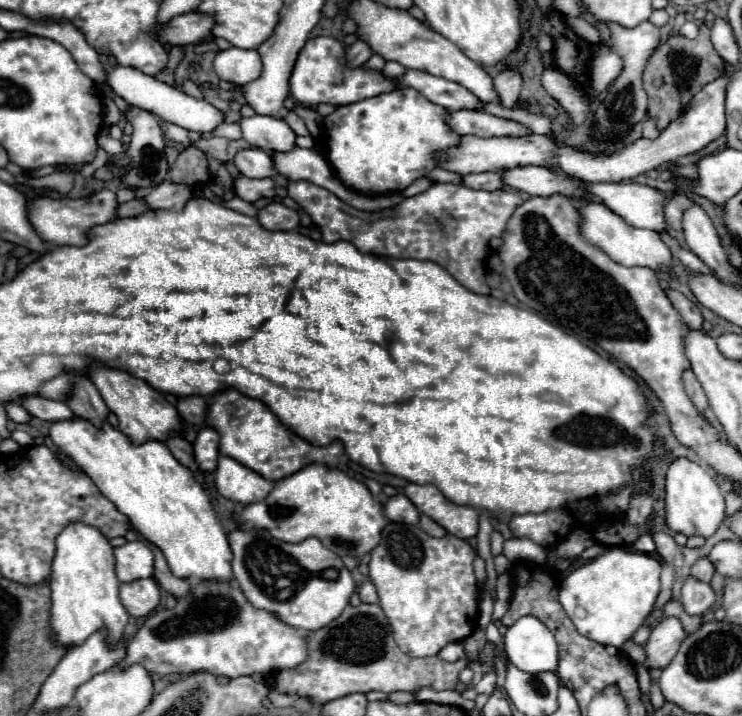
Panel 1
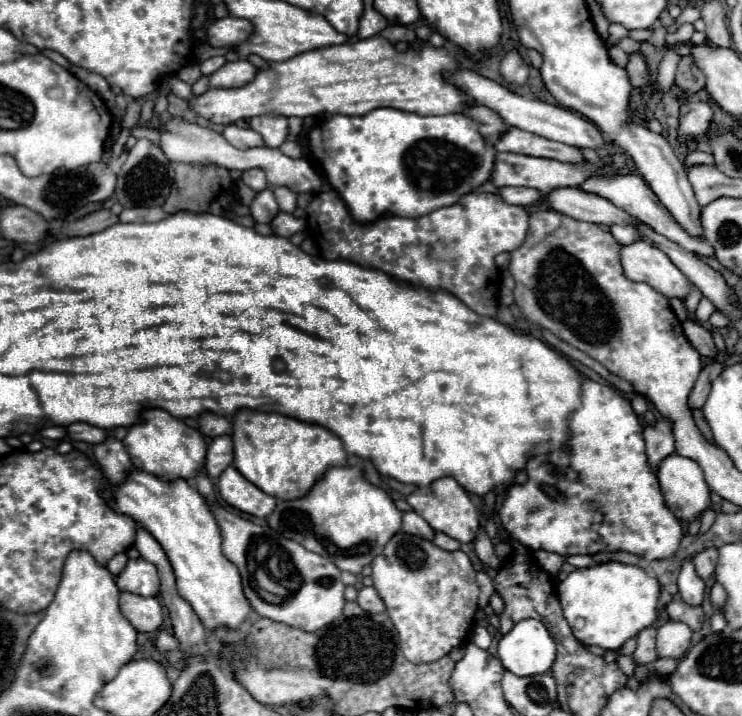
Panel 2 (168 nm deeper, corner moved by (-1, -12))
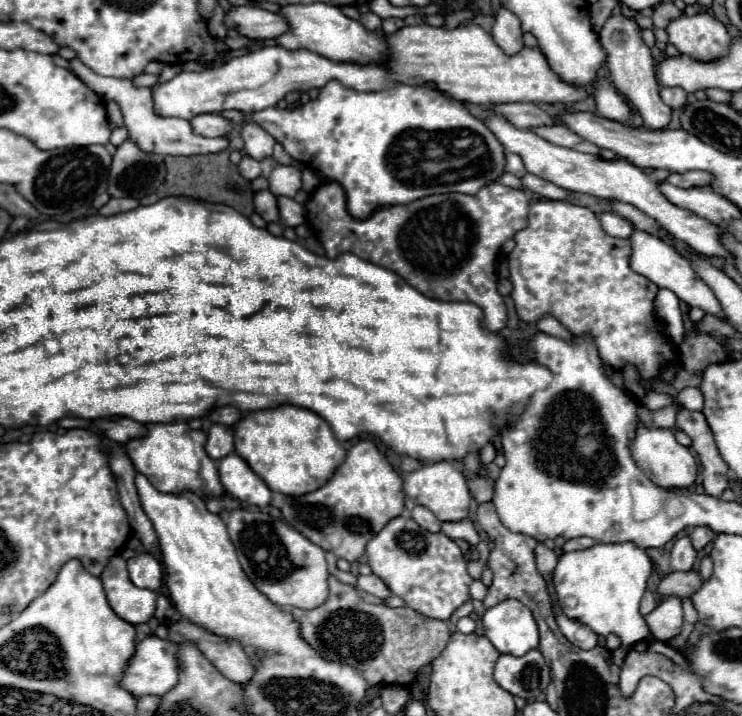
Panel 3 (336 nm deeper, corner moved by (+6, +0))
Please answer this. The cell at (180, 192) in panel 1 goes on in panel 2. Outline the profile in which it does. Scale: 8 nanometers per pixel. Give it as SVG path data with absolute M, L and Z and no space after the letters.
M161 206L153 208L125 208L119 214L121 222L159 222L167 218L167 212Z

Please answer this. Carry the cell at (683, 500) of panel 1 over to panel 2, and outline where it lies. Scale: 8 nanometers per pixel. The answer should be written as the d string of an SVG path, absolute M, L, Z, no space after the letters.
M679 454L667 456L657 470L657 480L667 508L679 520L693 522L711 508L711 490L693 460Z

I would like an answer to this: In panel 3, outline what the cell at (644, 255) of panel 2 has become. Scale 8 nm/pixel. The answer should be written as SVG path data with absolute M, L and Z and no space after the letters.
M636 230L632 236L632 258L630 258L630 266L646 276L648 280L652 280L658 288L668 288L672 290L682 302L686 302L688 306L696 306L700 310L704 310L706 314L712 314L716 318L722 318L726 320L724 312L722 312L722 306L718 302L718 298L714 296L712 288L708 284L704 284L704 280L696 274L696 270L692 268L690 260L684 258L672 244L668 244L666 240L654 236L654 234L648 234L648 232L642 232L642 230Z

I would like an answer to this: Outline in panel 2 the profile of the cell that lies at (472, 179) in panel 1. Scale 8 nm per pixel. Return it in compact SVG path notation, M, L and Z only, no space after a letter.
M507 186L507 188L499 188L497 194L503 198L503 202L519 204L519 206L527 206L527 204L533 204L533 202L543 198L543 194L535 188L511 188L511 186Z

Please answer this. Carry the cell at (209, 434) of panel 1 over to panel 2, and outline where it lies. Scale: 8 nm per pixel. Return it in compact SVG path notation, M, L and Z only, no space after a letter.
M217 436L207 448L205 472L209 478L217 478L233 462L233 444L231 436Z

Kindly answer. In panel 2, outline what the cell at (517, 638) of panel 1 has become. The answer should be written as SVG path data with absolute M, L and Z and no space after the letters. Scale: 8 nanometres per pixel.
M521 620L499 640L499 660L517 676L547 674L555 662L555 642L539 620Z

